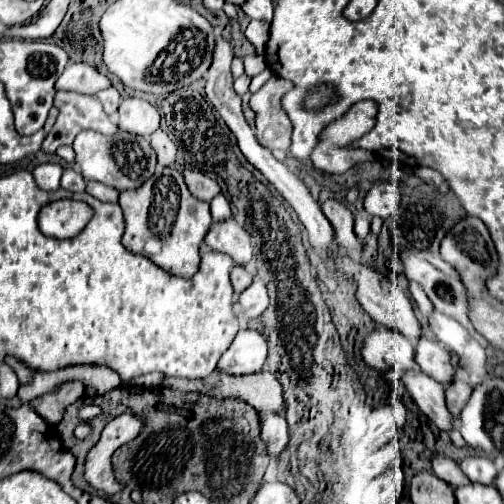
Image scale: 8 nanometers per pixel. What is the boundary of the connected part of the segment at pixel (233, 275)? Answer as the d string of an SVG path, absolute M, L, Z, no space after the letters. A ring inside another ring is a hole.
M234 266L230 270L230 284L234 288L234 294L244 292L250 286L250 282L252 282L252 276L250 276L250 272L244 266Z

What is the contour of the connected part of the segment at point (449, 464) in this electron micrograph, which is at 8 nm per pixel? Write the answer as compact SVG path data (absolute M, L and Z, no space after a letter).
M434 454L432 456L432 472L446 480L448 484L452 486L458 486L458 484L468 484L468 476L462 472L462 468L458 466L456 460L452 460L450 456L444 456L444 454Z

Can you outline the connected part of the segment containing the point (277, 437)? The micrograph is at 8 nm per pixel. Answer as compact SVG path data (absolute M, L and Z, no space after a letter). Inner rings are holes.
M260 412L260 424L262 424L262 440L268 446L270 458L278 458L284 446L288 444L288 428L286 418L282 414L264 414Z

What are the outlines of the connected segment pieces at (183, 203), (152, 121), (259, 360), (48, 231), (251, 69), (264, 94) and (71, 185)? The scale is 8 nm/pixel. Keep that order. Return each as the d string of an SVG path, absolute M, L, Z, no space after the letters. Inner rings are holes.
M158 168L156 176L146 180L138 190L120 192L120 208L126 220L122 244L130 252L146 256L156 266L162 266L166 272L180 278L190 278L198 272L200 246L212 224L210 208L206 202L200 202L190 194L176 168ZM150 240L156 240L160 250L146 250Z
M126 98L118 108L118 126L124 132L148 138L160 128L160 114L146 100Z
M244 328L238 332L230 348L220 356L218 368L226 374L260 372L266 360L266 340L258 330Z
M62 199L44 204L38 214L38 228L44 236L72 238L93 216L93 210L85 202Z
M246 56L244 66L246 66L246 74L250 78L254 78L266 68L266 60L264 60L264 56Z
M272 76L250 98L250 108L256 114L256 138L268 150L288 150L291 145L292 123L282 112L282 96L294 84L280 76Z
M66 168L64 174L62 174L62 188L70 190L70 192L84 192L86 190L86 180L76 170Z

